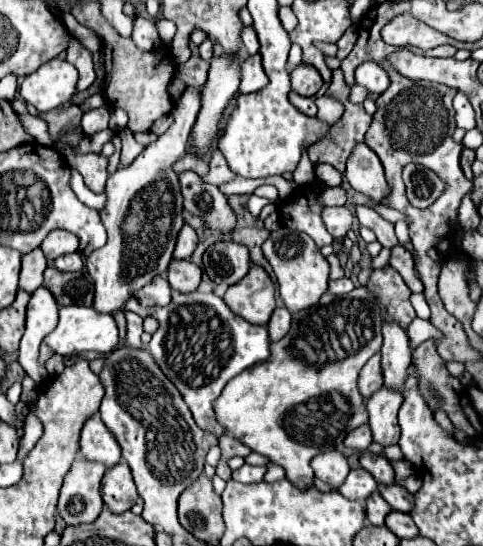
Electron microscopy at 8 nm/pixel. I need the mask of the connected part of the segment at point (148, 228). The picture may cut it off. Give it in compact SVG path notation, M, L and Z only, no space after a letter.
M187 87L183 97L177 101L177 107L171 111L175 123L157 141L149 143L129 167L117 169L107 179L107 203L99 215L109 239L85 261L95 283L93 309L97 309L97 313L113 315L123 311L125 301L135 291L145 287L155 275L167 271L177 235L183 227L183 197L173 163L187 153L189 133L197 119L199 107L199 89Z

